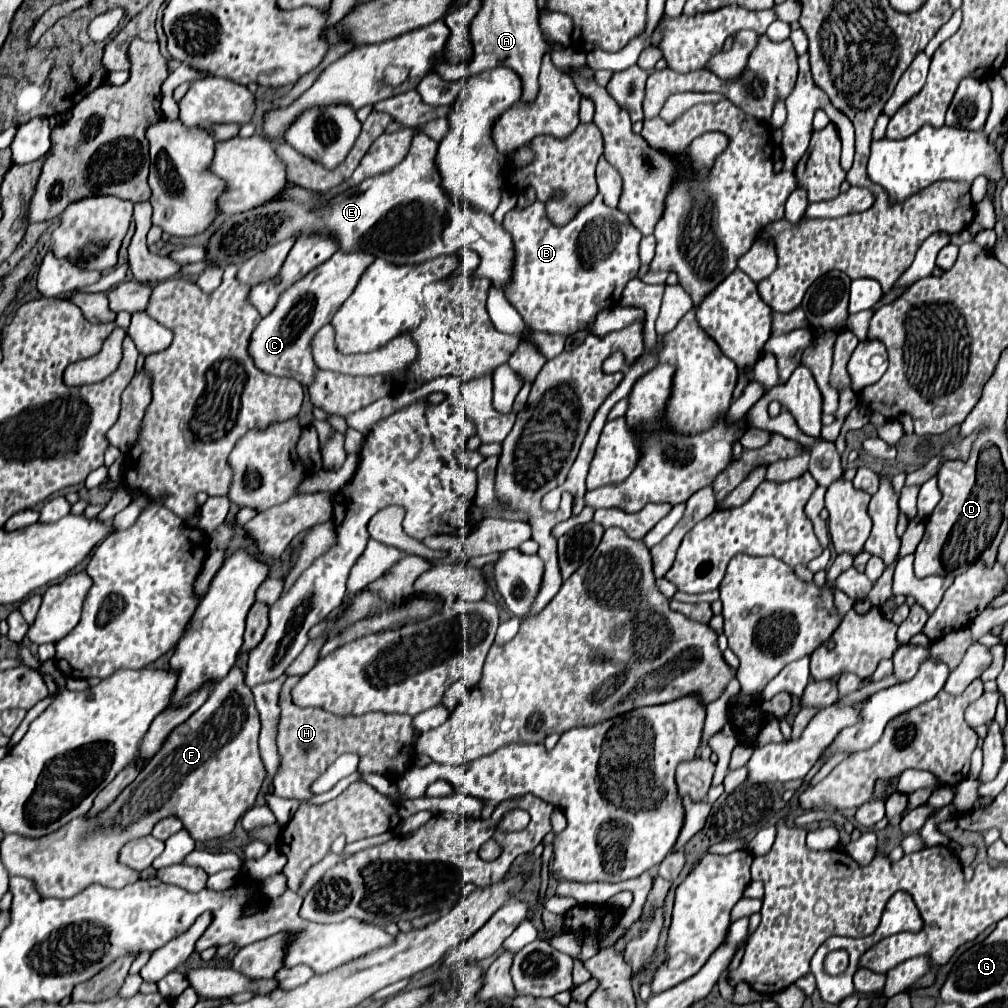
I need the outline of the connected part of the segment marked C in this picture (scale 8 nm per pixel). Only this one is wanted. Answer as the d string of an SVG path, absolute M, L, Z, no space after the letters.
M338 250L330 260L308 272L302 280L292 284L278 300L274 310L262 318L250 338L248 354L252 356L254 364L268 374L286 376L298 380L304 386L314 382L318 366L312 358L312 340L316 332L332 320L344 300L356 288L366 264L372 264L374 256L364 252L342 252Z

